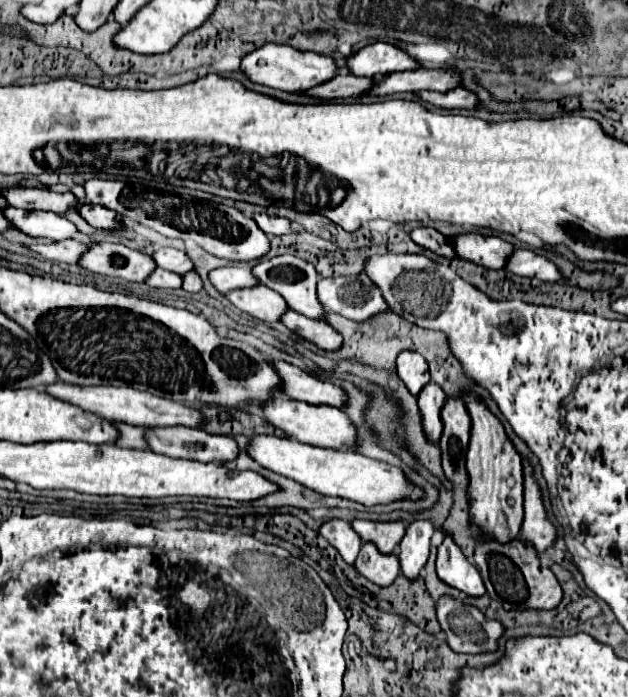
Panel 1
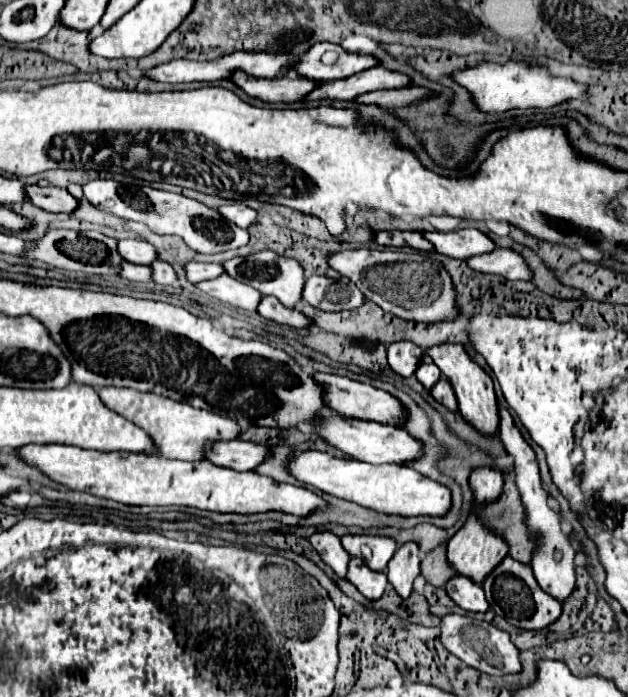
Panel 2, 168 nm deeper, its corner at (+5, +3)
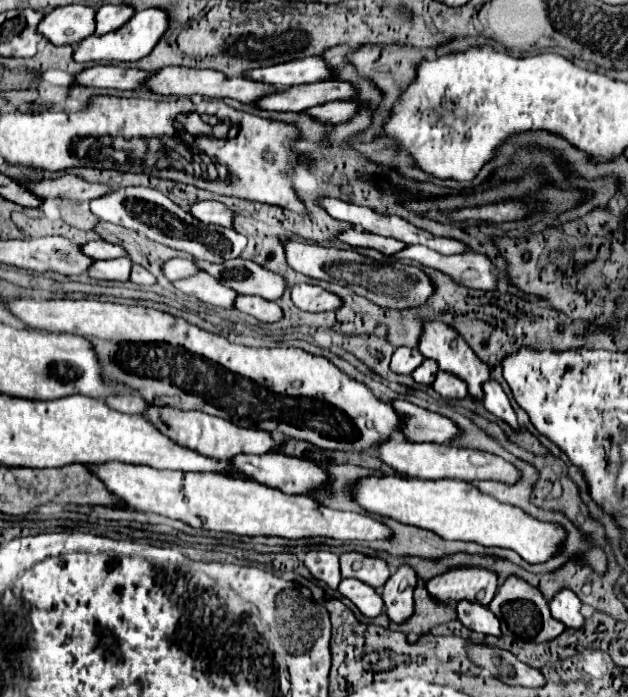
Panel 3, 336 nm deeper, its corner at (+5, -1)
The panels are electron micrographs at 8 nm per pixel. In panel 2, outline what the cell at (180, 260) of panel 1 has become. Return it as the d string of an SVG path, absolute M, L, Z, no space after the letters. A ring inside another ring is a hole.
M120 240L118 250L120 256L124 256L124 260L134 264L150 264L152 260L156 260L154 246L146 244L144 240Z

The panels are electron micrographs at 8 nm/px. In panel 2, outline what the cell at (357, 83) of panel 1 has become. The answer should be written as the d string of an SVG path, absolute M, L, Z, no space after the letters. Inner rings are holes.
M236 72L232 82L248 96L262 102L296 102L318 86L318 82L300 76L280 76L280 80L252 80L252 76L244 76L244 72Z

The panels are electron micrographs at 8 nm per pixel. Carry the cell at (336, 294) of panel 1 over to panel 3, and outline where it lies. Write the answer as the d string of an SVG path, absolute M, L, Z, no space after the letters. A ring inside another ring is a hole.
M296 284L292 286L292 302L304 312L328 312L342 306L342 298L316 286L316 284Z

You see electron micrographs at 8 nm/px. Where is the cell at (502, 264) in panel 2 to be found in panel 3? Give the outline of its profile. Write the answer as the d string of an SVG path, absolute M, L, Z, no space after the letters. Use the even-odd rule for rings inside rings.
M408 246L402 252L396 254L396 258L414 260L422 266L436 268L452 276L458 284L478 290L490 290L498 288L498 276L494 272L494 264L486 254L468 252L468 254L456 254L456 256L444 256L424 246Z

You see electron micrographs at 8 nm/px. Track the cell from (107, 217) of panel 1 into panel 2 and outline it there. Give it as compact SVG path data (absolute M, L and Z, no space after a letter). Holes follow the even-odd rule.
M26 186L28 192L28 200L46 210L46 212L74 212L76 206L78 206L78 200L68 192L68 190L62 190L62 188L40 188L40 186Z

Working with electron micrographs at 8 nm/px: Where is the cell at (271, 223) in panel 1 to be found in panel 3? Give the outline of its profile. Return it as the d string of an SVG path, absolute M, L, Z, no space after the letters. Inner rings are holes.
M198 202L190 208L190 212L204 224L218 224L218 226L232 228L234 222L234 212L226 208L222 202Z

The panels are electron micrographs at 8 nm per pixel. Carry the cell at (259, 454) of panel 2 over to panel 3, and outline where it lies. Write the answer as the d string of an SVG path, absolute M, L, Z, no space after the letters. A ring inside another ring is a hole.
M268 452L268 454L262 454L262 456L238 454L238 456L230 458L230 462L232 462L232 468L234 468L236 474L242 474L246 478L252 478L252 480L266 484L266 486L272 486L272 488L280 488L286 494L304 494L308 490L318 488L320 484L324 484L328 480L326 472L318 464L304 460L304 458L286 456L286 454L280 454L280 452Z

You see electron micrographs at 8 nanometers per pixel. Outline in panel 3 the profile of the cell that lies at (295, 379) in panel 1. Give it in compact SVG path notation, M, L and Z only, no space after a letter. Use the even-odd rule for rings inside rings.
M388 400L388 404L396 410L400 432L410 442L438 442L446 444L454 436L458 436L458 428L444 416L414 406L406 400Z

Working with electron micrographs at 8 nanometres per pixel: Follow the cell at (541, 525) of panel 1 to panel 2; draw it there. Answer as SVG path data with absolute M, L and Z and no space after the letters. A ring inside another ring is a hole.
M498 406L498 412L500 412L500 438L508 450L508 454L514 456L514 472L516 472L516 484L518 484L518 490L520 490L520 496L522 496L522 502L526 506L526 522L528 526L540 534L540 548L536 550L534 558L532 558L532 570L534 570L534 576L540 584L540 588L550 594L552 598L556 598L558 602L564 602L574 586L576 586L576 564L574 564L574 548L568 540L568 536L562 532L562 526L560 526L560 516L548 506L548 494L546 490L542 488L542 482L540 482L540 474L538 474L538 464L536 464L536 456L534 456L534 450L530 448L530 444L522 438L520 430L516 428L514 424L514 418L510 416L510 412L504 408L504 406Z

